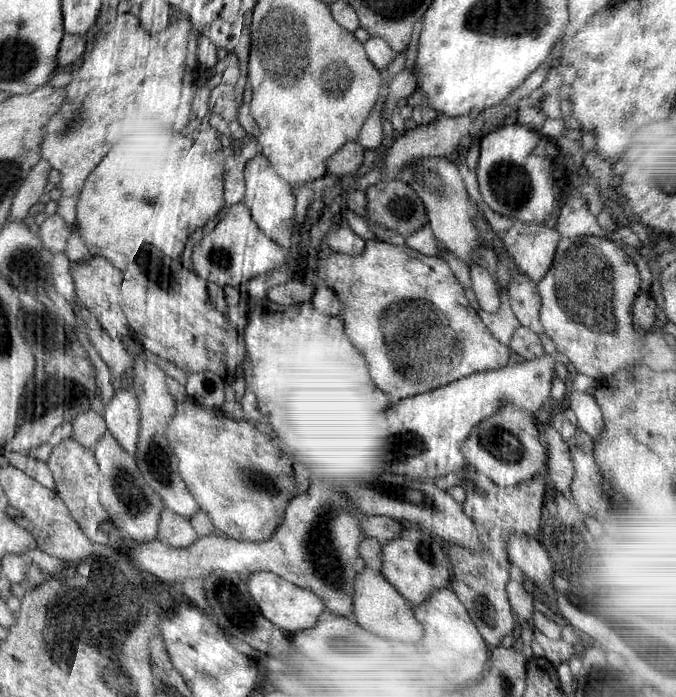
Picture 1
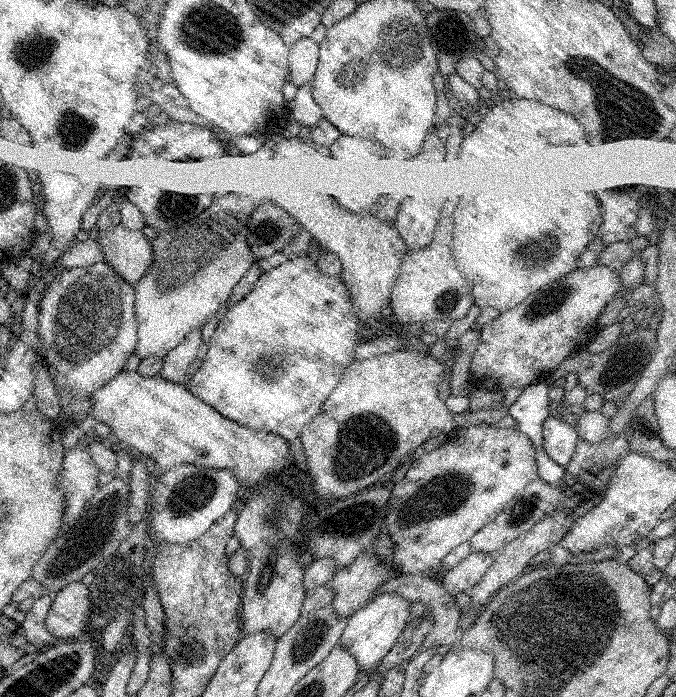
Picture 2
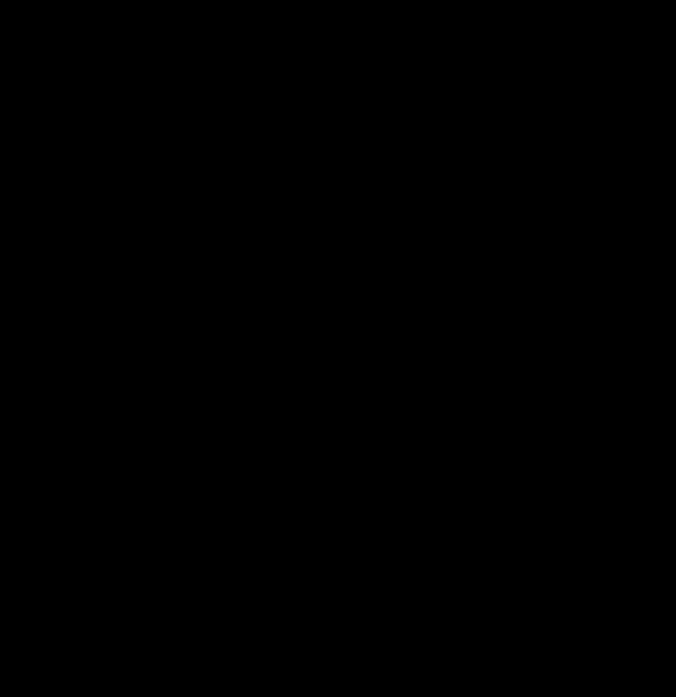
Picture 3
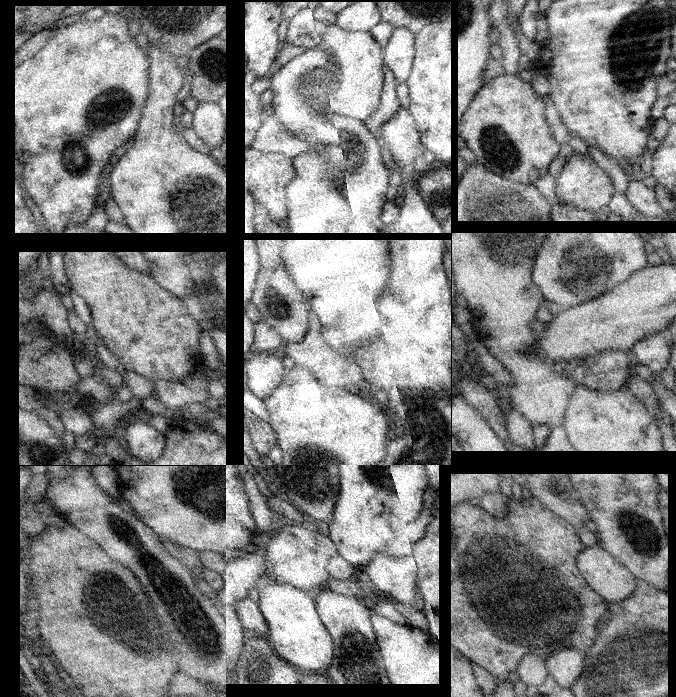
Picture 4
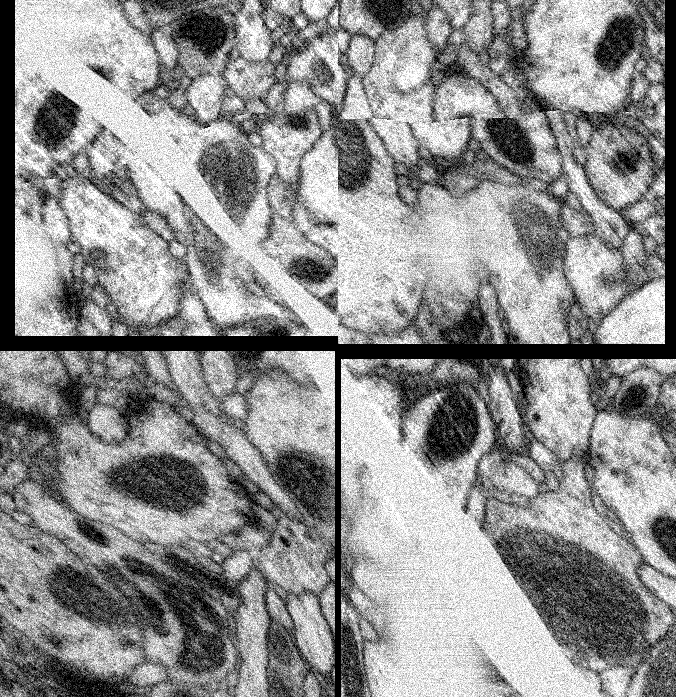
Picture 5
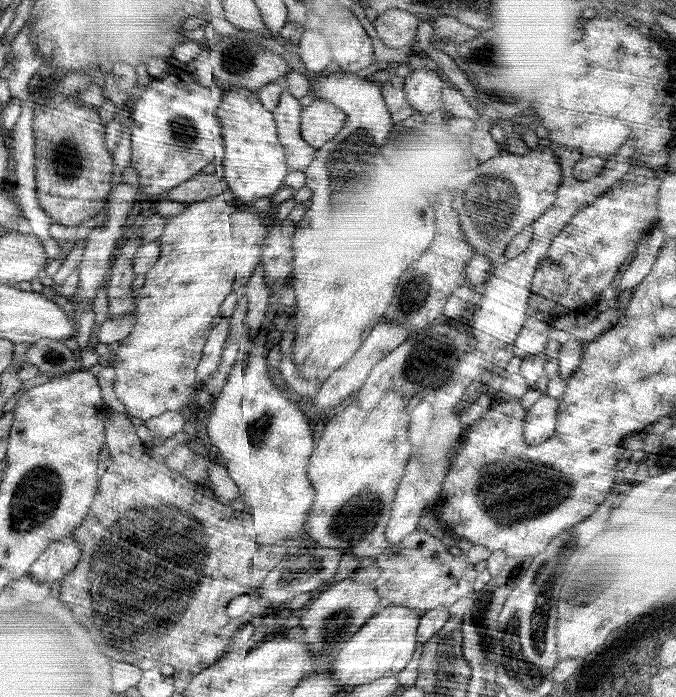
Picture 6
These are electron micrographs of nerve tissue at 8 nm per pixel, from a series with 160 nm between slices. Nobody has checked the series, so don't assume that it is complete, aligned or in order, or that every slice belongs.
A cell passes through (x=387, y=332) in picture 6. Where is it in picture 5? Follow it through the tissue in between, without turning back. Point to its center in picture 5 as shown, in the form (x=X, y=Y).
(x=205, y=162)

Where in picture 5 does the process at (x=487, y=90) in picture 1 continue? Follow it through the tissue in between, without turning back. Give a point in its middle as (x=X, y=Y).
(x=397, y=88)

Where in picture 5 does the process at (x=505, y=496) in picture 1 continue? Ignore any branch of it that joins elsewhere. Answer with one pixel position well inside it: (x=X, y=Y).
(x=603, y=614)

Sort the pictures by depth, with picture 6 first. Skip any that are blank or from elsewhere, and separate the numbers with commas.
6, 5, 4, 2, 1

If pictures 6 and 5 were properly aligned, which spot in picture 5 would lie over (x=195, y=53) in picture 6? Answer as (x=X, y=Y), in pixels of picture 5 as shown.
(x=434, y=40)

